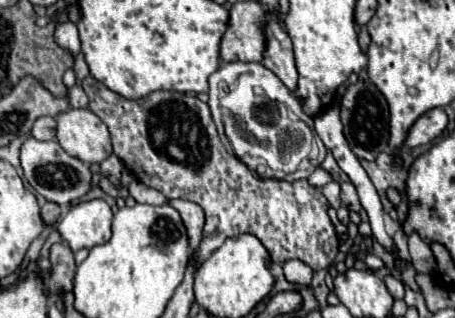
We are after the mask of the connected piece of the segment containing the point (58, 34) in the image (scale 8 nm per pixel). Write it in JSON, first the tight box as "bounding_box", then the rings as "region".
{"bounding_box":[55,21,81,55],"region":[[[71,21],[57,23],[57,27],[55,27],[55,41],[57,41],[63,49],[69,49],[73,55],[77,55],[79,49],[81,49],[79,35],[77,35],[77,25],[71,23]]]}

